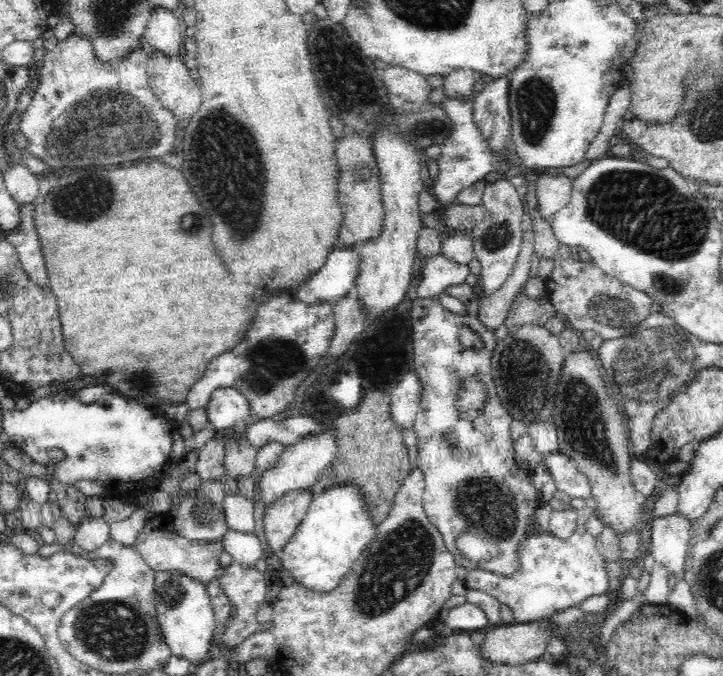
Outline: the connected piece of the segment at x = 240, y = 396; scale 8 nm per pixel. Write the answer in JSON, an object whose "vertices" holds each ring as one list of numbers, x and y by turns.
{"vertices":[[218,388,205,406,210,427,218,432,238,429,252,417,251,405,242,391]]}

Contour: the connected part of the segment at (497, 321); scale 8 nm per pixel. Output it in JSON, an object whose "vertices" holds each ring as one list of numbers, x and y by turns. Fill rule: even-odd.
{"vertices":[[533,230,524,232,523,244,514,270,494,294,480,298,478,317,490,329,495,330,500,324,506,323,514,297,529,279,530,264,535,259,533,242]]}

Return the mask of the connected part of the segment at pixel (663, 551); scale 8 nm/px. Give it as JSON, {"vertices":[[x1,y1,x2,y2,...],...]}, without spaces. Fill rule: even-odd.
{"vertices":[[674,513,670,516,655,517,649,519,652,532,650,537,649,553,654,556,655,562,660,562,669,571,670,575,677,576,676,580,680,580,684,575,684,566,686,564,686,556,688,554,687,544,692,531,692,524,688,519,682,517,680,513]]}

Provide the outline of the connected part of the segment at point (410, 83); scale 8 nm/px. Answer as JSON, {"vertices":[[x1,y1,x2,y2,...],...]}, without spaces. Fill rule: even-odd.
{"vertices":[[387,65,382,71,382,79,387,93,396,94,415,106,429,102,428,98,433,88,429,86,424,76,408,70,407,67]]}

